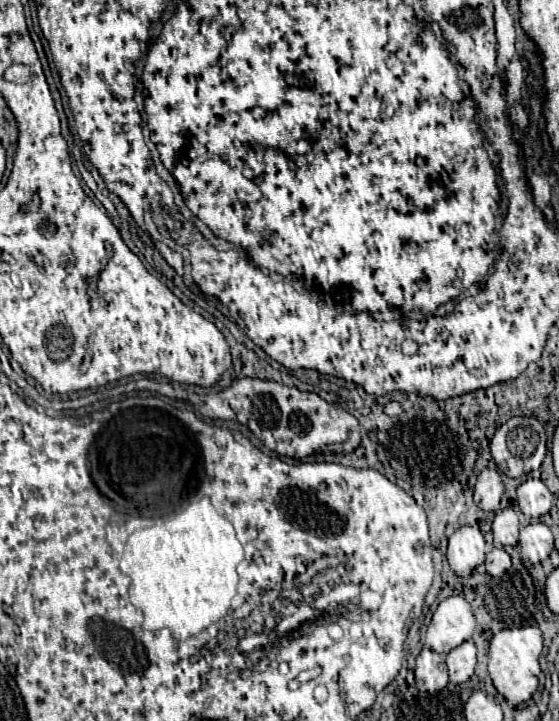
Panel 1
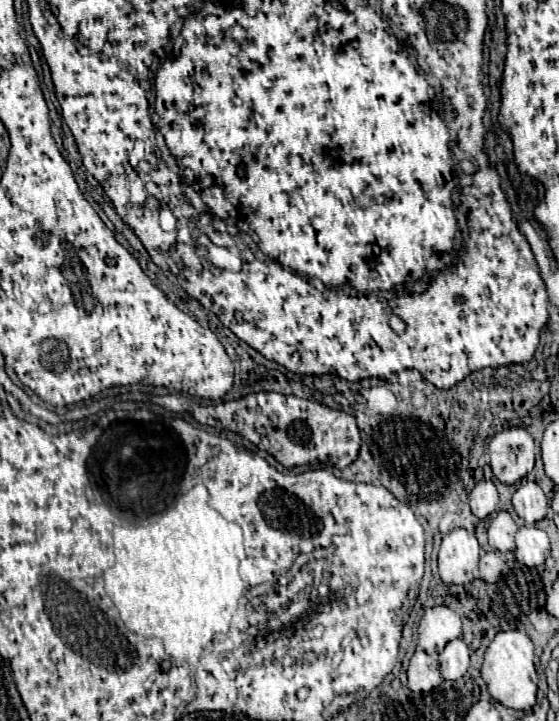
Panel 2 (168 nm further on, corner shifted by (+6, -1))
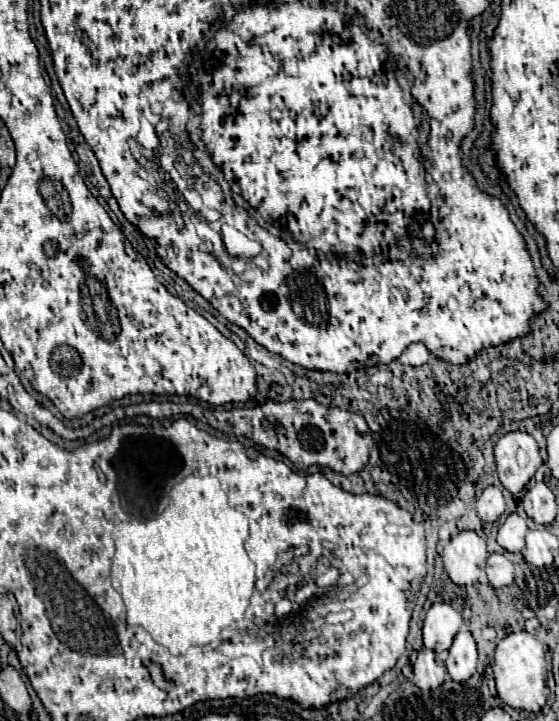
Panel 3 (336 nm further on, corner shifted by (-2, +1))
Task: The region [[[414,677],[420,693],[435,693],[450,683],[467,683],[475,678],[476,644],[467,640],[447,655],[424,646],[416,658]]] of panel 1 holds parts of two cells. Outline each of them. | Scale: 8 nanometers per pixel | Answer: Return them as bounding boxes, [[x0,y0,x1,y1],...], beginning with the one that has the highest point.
[[446,640,477,685],[414,646,450,693]]

